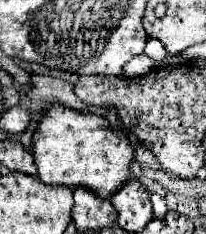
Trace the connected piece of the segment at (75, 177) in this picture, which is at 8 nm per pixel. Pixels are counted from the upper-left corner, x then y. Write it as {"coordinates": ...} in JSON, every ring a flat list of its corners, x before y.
{"coordinates":[[50,105,40,121,34,139,32,155,38,167,38,177,46,185,86,187,100,199,112,197,128,179,132,179,130,165,136,151,132,141,122,141,104,117,92,113,80,113,64,105]]}

